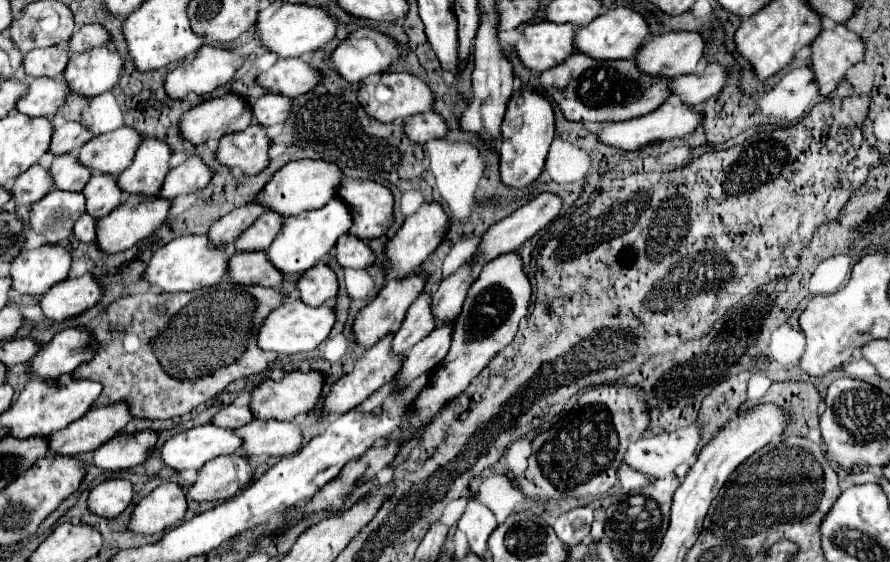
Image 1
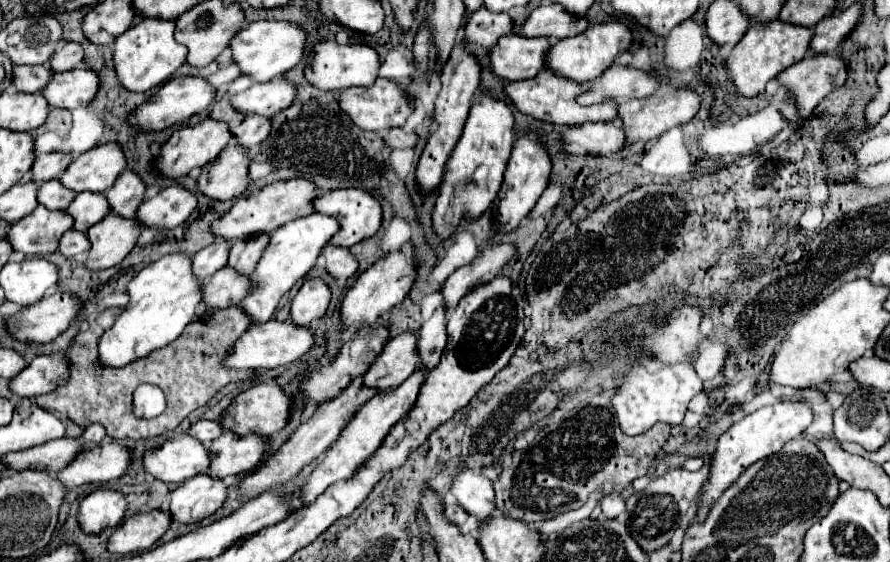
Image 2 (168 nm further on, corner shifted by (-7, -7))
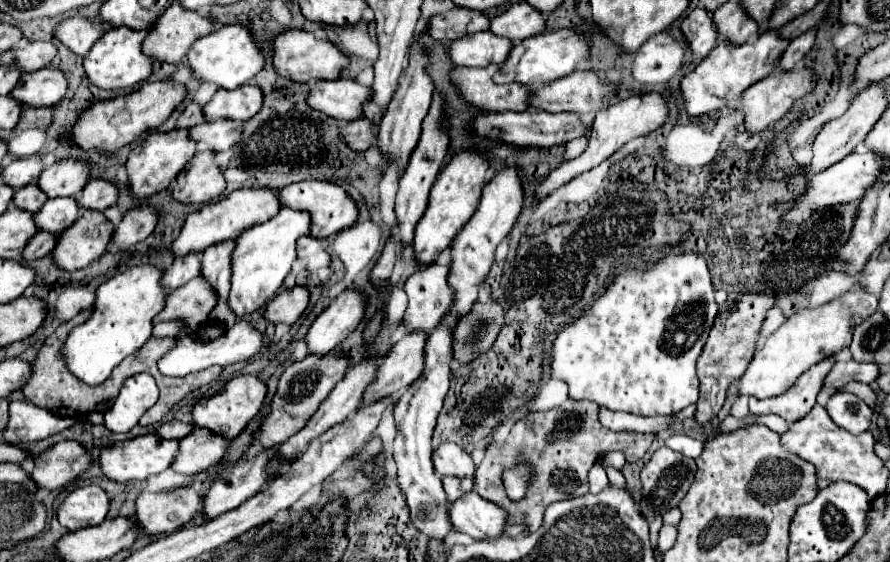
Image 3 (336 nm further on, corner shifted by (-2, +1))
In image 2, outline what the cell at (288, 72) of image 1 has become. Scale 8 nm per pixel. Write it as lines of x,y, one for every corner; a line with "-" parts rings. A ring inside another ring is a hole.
275,77
267,83
255,83
247,91
231,97
231,107
245,115
273,117
283,111
295,99
295,87
283,77

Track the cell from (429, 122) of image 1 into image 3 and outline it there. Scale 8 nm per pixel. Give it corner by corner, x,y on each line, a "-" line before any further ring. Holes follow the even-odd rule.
356,119
342,127
340,139
344,139
354,151
366,151
376,145
378,131
374,131
374,127
366,123
366,119

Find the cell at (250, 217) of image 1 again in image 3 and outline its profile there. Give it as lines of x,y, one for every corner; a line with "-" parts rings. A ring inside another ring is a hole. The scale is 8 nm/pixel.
198,253
176,257
172,267
164,271
164,287
168,291
174,291
176,287
182,287
190,279
194,279
198,275
198,263
202,263
202,255

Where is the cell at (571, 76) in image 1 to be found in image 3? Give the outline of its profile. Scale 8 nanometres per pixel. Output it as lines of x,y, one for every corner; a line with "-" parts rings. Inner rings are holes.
490,65
486,69
454,69
454,83
470,105
478,105
486,111
530,111
526,107
526,99
530,99
530,91
522,87
522,83
504,83
498,85
492,81
498,65

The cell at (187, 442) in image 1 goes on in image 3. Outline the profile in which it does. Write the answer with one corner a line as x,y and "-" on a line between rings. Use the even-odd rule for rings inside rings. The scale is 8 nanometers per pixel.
140,435
130,441
120,441
120,443
114,443
112,447
102,449
100,465
104,475
118,483
136,481
136,479
144,481
148,479
148,475
166,471
170,463
174,463
176,455
178,455
178,439
160,439
160,435

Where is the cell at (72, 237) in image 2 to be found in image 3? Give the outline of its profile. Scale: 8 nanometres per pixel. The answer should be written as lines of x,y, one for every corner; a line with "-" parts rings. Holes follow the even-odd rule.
40,231
36,233
26,249
24,249
24,259
26,261
34,261
34,259
40,259
40,257
46,257
46,255
52,255
54,251
54,243
58,243
58,233
50,233
50,231

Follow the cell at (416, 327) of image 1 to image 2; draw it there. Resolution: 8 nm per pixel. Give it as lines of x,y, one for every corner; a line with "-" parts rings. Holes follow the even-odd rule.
413,331
389,339
363,375
363,385
379,393
399,387
415,371
415,339

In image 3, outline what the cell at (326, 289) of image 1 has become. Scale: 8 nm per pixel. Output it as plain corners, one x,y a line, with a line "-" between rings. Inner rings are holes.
296,285
284,293
278,293
266,307
266,319
270,323
286,323
294,325
310,303
310,289
304,285

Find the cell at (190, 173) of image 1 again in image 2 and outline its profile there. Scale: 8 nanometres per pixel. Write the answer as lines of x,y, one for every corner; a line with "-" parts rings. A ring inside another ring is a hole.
171,185
161,189
153,199
141,203
135,219
139,219
143,227
173,229
191,215
195,205
197,199
193,193
189,193
181,185

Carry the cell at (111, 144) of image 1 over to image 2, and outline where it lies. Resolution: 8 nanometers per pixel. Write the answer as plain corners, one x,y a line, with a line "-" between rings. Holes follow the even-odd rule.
105,143
73,159
59,181
73,193
105,193
125,167
127,163
121,147
115,147
115,143

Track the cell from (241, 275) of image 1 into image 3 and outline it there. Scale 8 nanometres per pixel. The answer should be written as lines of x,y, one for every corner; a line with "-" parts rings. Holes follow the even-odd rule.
198,275
190,283
174,289
168,295
166,307
162,309
162,313
154,317
154,323
182,319
190,329
198,329
208,321
214,303
218,303
218,295
214,295
214,287
210,287
210,283
206,283
206,279

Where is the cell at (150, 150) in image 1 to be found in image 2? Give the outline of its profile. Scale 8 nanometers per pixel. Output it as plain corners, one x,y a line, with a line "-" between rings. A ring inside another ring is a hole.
125,169
117,177
113,187
105,193
105,199
109,203
111,213
127,217
127,219
133,219
137,207
143,201
143,193
145,193
143,181
135,173
131,173
129,169

